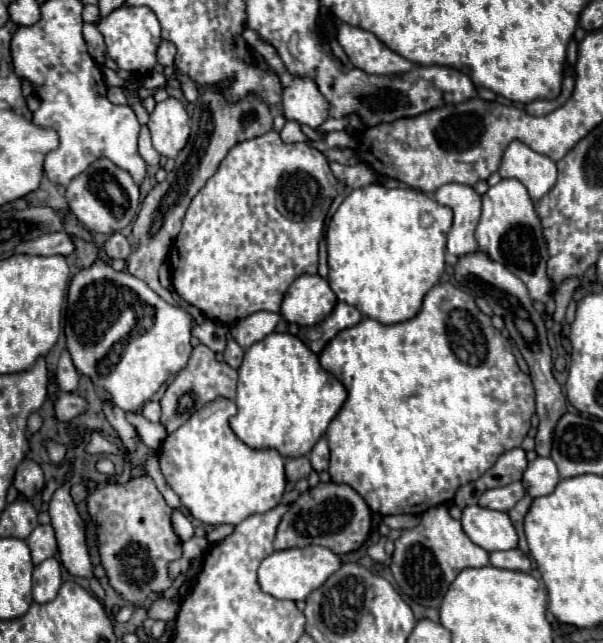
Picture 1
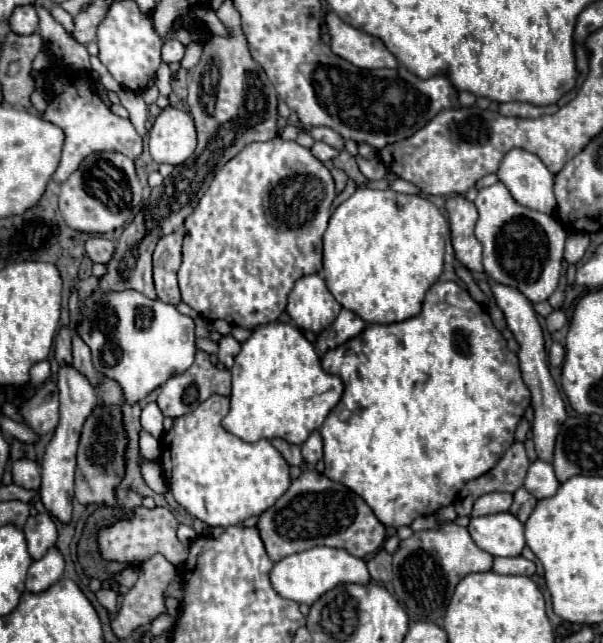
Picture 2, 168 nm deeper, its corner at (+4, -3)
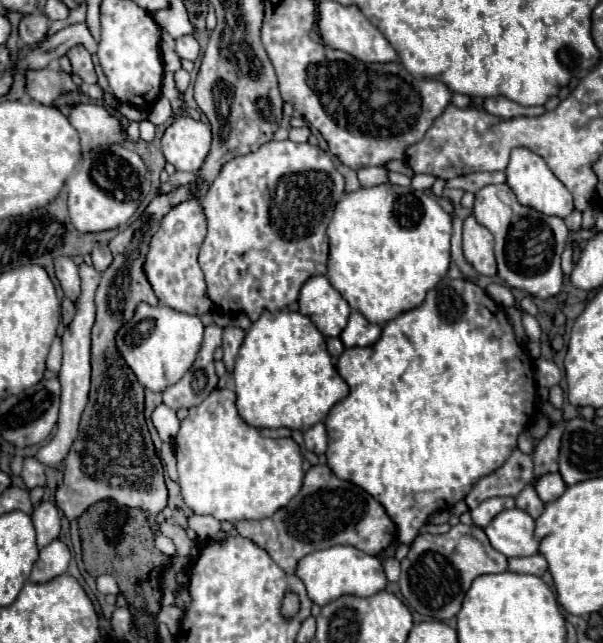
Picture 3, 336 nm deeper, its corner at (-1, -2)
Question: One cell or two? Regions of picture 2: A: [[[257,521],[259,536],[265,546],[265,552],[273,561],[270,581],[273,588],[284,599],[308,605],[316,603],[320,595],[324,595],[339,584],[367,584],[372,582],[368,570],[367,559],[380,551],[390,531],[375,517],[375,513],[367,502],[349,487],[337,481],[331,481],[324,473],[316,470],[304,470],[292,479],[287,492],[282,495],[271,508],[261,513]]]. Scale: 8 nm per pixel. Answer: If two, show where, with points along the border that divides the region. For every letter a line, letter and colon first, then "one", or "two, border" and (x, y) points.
A: two, border (366, 559), (355, 556), (343, 548), (318, 545), (300, 552), (293, 552), (273, 563)

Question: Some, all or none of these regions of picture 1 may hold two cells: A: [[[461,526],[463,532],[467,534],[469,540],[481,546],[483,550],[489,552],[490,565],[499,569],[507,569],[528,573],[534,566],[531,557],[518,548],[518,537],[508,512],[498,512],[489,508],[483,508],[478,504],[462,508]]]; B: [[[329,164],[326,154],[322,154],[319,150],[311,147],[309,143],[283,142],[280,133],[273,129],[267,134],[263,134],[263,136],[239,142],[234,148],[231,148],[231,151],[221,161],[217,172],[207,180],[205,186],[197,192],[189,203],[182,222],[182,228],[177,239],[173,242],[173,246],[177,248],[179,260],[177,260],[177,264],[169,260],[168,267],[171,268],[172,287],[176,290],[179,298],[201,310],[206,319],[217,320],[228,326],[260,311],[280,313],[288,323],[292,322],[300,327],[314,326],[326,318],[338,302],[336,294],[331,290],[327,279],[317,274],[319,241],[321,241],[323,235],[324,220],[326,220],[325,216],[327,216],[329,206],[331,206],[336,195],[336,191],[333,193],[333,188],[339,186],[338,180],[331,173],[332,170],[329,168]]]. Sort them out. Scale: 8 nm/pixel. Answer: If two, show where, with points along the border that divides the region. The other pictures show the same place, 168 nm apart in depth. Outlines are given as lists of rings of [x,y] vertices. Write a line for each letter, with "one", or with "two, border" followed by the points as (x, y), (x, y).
A: two, border (517, 547), (491, 551), (489, 553)
B: two, border (316, 274), (302, 273), (289, 285), (283, 294), (280, 312)

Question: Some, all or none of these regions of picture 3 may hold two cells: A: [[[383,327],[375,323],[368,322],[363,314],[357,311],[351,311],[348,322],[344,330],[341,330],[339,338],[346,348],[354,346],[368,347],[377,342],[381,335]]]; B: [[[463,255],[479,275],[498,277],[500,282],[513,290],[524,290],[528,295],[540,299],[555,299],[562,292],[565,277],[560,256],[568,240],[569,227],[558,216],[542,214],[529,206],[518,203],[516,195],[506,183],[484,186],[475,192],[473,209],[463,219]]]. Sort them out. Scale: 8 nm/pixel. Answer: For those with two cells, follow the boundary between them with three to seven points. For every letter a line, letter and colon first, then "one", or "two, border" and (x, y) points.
A: one
B: two, border (472, 211), (474, 217), (487, 229), (493, 239), (492, 251), (497, 275)

